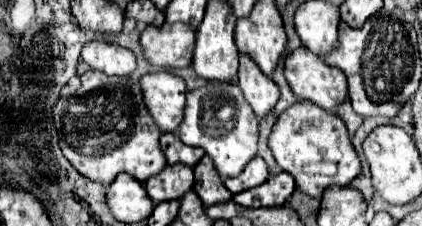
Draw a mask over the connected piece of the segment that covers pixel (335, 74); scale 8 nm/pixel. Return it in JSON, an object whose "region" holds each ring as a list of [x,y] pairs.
{"region":[[[305,46],[287,54],[287,58],[285,58],[285,78],[287,78],[291,90],[297,94],[297,98],[301,102],[313,102],[313,104],[317,104],[317,106],[321,106],[329,112],[333,112],[347,96],[345,74],[341,74],[341,70],[337,70],[335,66],[325,64],[317,54],[313,54]]]}

